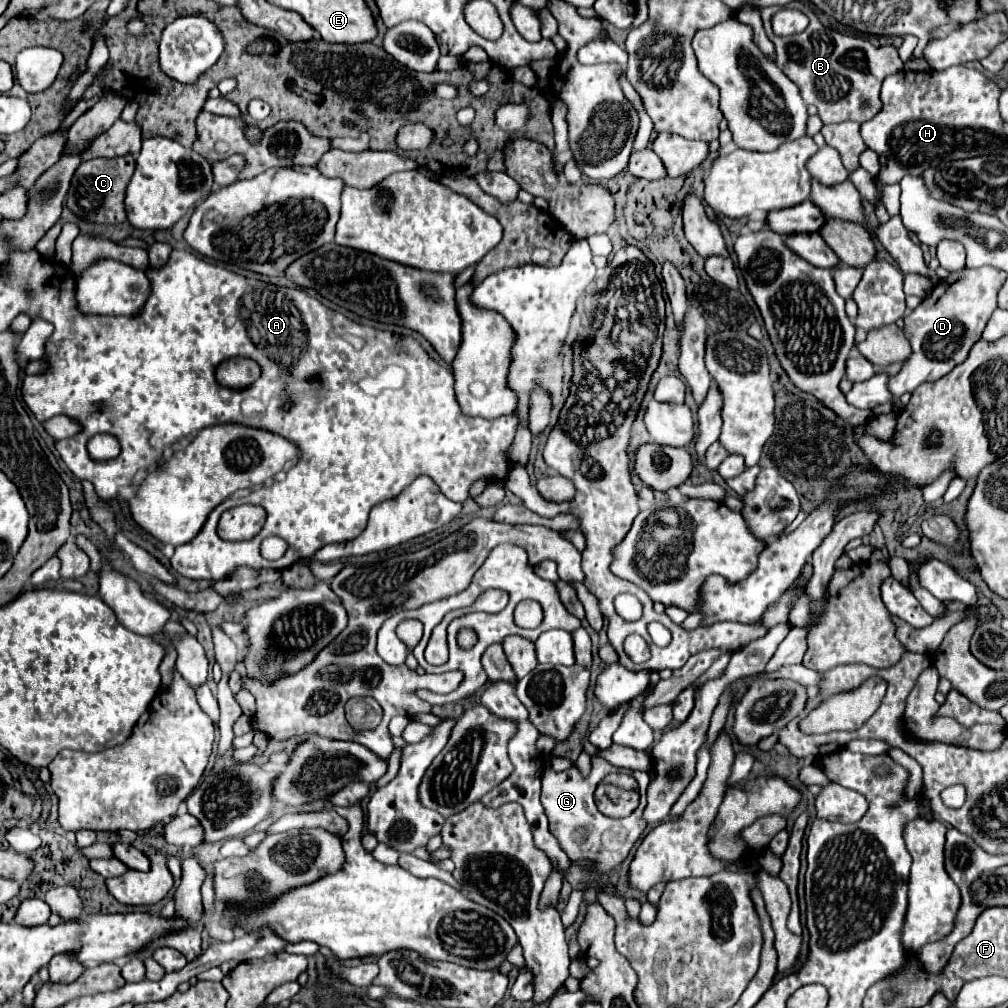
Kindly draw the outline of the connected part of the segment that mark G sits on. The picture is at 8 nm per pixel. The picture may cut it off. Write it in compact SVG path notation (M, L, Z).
M595 756L591 760L591 772L589 772L589 776L583 776L577 766L573 766L571 770L565 770L565 772L555 772L549 766L545 770L545 774L543 774L541 804L545 806L545 814L549 818L549 830L551 830L551 834L555 834L555 838L561 844L561 848L567 852L567 856L573 862L589 860L589 862L593 862L591 868L597 874L607 874L615 866L619 866L627 858L629 850L639 840L639 836L643 834L643 830L647 828L647 822L643 820L643 810L645 804L647 804L645 802L645 792L647 792L647 786L651 782L651 776L647 772L639 772L639 770L633 772L635 780L639 782L640 803L639 808L636 808L631 816L615 820L615 818L599 814L599 810L595 806L595 800L593 800L593 792L595 792L597 784L601 782L601 778L605 774L609 774L611 770L615 770L615 766L611 766L603 758Z

